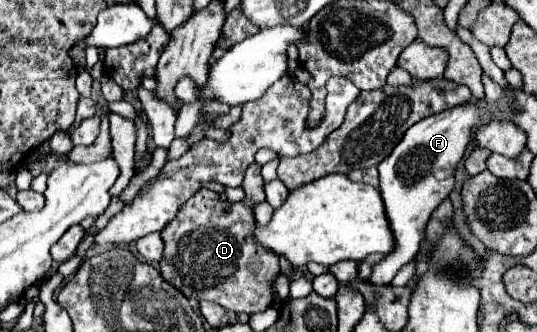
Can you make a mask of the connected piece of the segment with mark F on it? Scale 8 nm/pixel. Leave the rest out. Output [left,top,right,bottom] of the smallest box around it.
[369,100,501,286]

